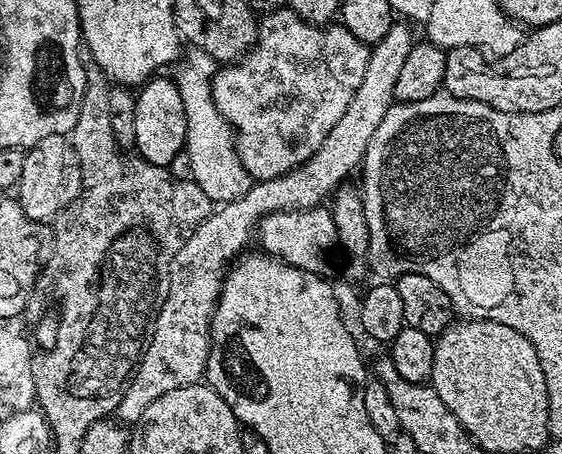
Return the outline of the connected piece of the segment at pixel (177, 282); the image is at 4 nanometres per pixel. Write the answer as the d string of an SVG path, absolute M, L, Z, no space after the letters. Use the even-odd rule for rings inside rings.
M396 22L382 41L370 48L368 70L364 70L364 78L360 78L360 86L356 94L352 94L348 110L344 110L340 122L332 126L328 138L324 138L320 150L316 150L312 158L280 178L251 183L251 188L243 196L235 195L215 207L210 217L196 226L184 246L180 246L176 258L172 258L170 271L166 273L166 297L163 300L161 297L153 313L144 351L118 402L116 416L119 421L136 422L144 410L160 398L160 394L199 383L205 377L206 359L210 353L210 319L214 317L214 307L218 304L218 293L222 290L228 265L243 251L241 248L249 242L250 236L252 240L263 216L269 212L319 207L325 201L322 199L326 195L327 199L345 181L342 179L361 165L368 142L372 142L372 134L376 134L376 126L384 122L384 114L388 114L391 104L395 103L396 78L400 78L404 58L408 58L416 43L409 27L409 23Z

